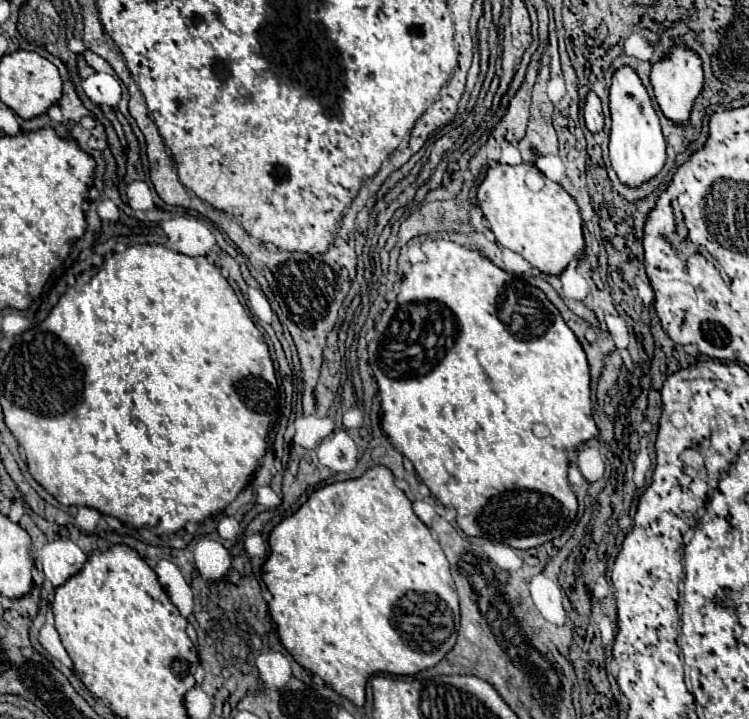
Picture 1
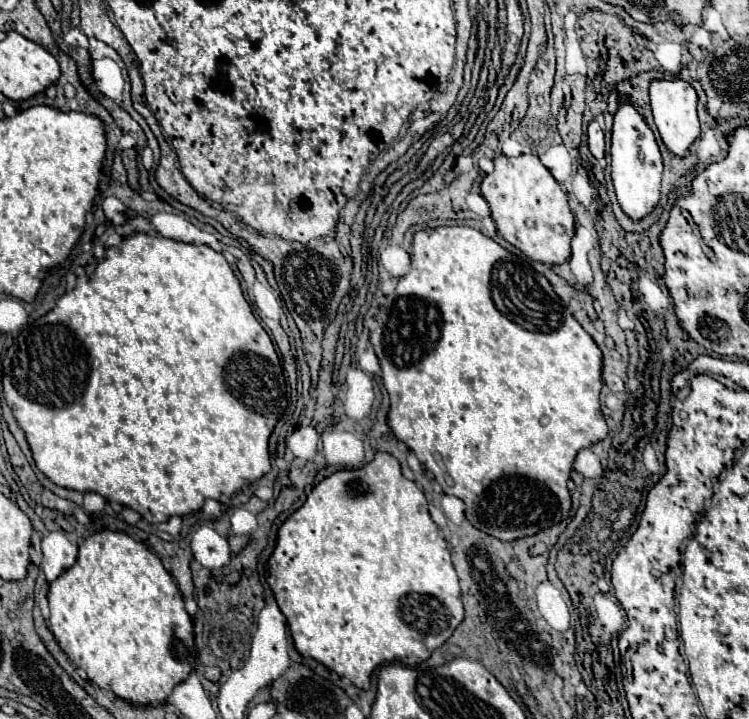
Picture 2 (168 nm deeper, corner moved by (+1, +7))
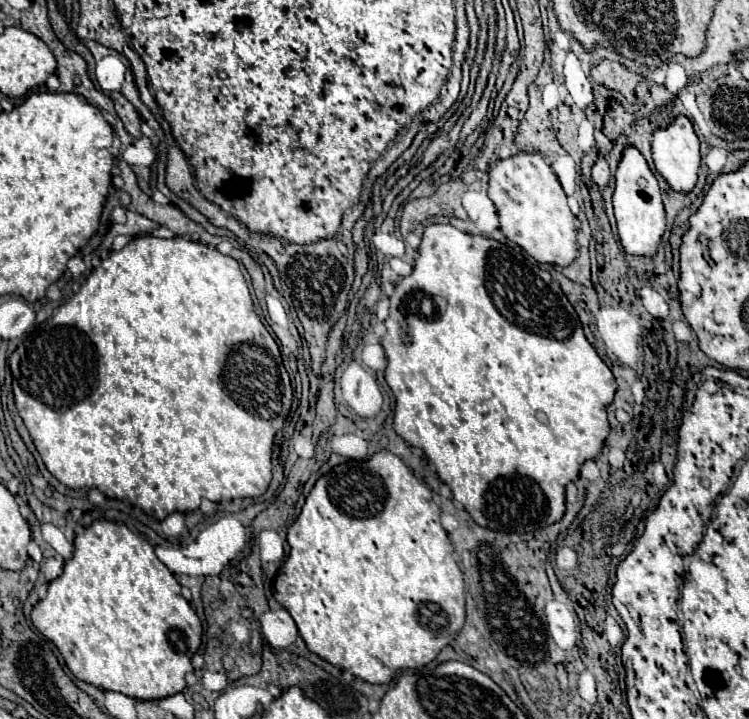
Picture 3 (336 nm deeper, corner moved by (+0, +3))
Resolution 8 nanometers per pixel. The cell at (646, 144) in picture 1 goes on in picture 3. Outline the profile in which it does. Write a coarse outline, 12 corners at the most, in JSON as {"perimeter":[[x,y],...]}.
{"perimeter":[[634,145],[612,201],[624,251],[654,255],[666,229],[658,179]]}

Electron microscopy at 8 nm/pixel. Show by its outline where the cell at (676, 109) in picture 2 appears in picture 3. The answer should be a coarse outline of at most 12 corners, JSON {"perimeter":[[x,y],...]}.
{"perimeter":[[676,115],[652,141],[656,171],[674,191],[698,181],[700,143],[692,121]]}

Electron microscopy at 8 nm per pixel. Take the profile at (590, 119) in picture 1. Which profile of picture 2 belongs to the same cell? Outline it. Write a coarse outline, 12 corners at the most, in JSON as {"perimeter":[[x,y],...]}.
{"perimeter":[[597,121],[589,123],[589,151],[595,159],[605,157],[605,141]]}

